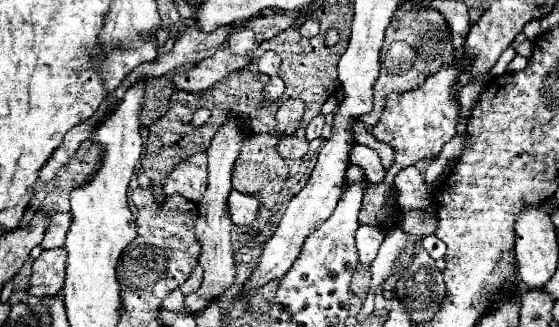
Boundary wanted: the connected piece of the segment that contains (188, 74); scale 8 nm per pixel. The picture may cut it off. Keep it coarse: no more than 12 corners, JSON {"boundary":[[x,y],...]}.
{"boundary":[[222,46],[176,74],[178,90],[196,94],[244,70],[252,60]]}

